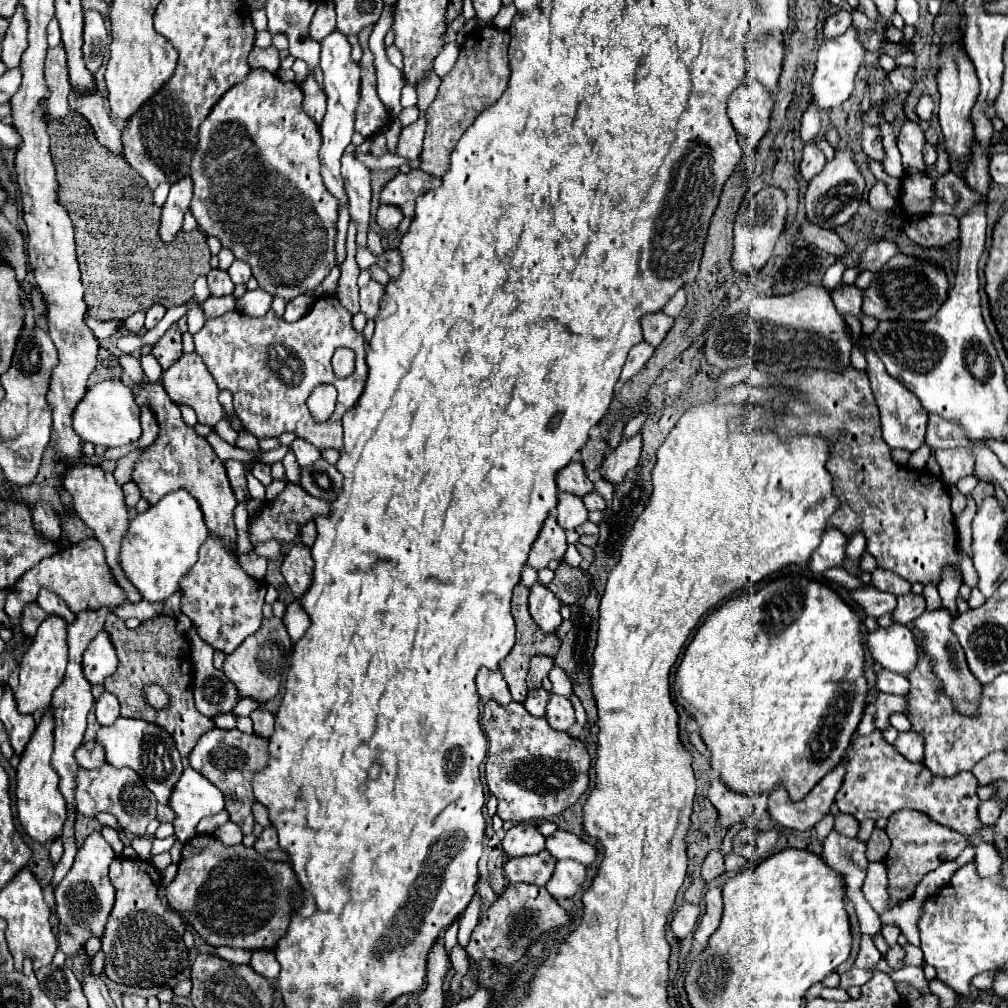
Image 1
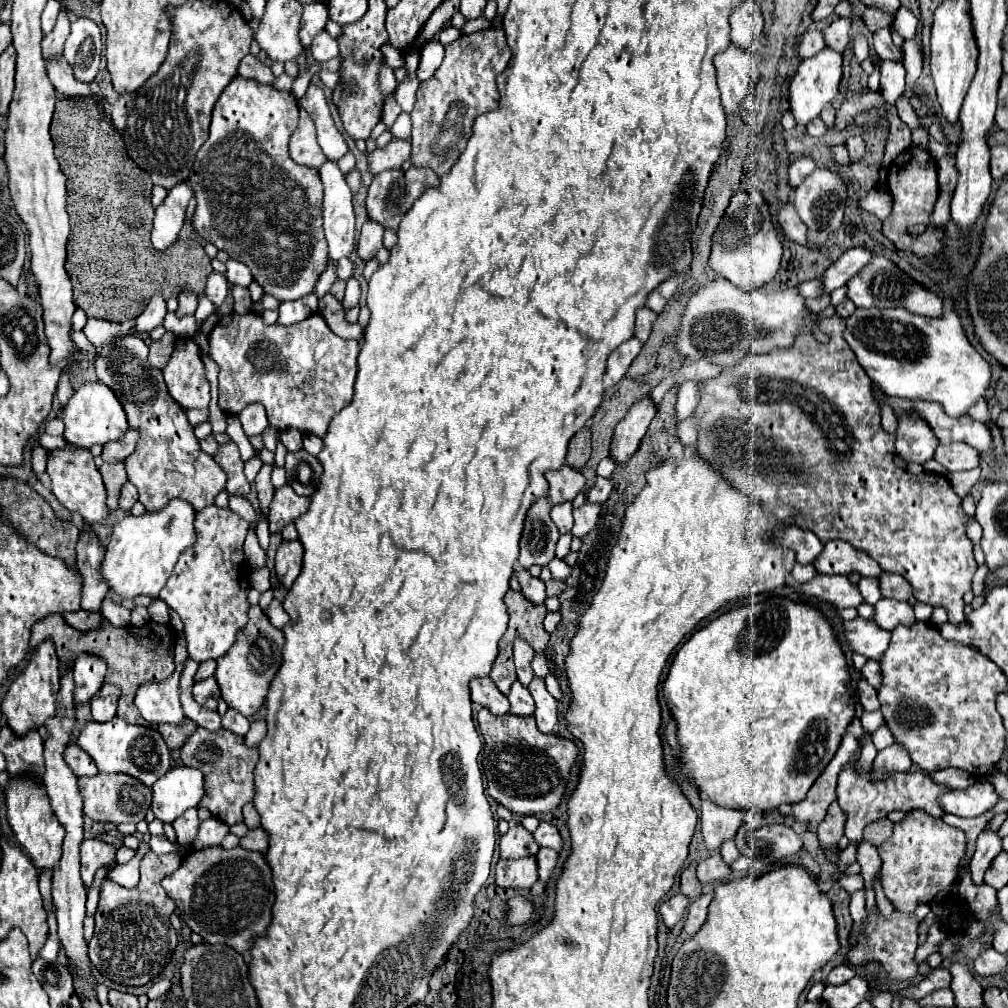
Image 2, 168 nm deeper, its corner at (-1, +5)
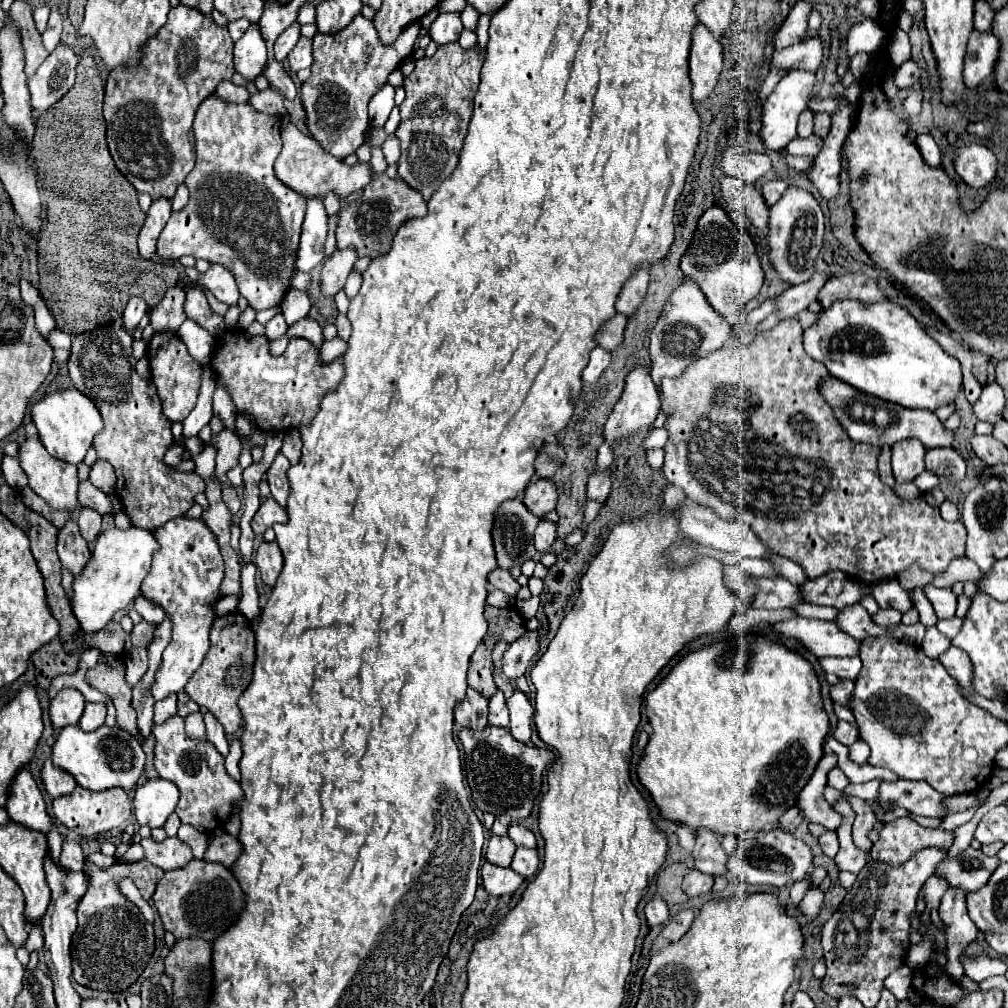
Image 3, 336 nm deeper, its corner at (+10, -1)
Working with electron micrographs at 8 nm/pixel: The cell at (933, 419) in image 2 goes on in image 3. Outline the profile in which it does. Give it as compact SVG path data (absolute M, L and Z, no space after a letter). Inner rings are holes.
M827 376L825 380L821 380L819 394L831 406L837 422L843 426L843 430L849 434L853 442L865 442L873 446L883 446L883 444L893 446L899 440L917 438L923 442L925 448L951 446L953 442L953 432L947 432L943 424L939 422L939 418L929 410L909 410L909 408L901 408L899 404L877 400L875 396L859 392L853 386L833 376Z

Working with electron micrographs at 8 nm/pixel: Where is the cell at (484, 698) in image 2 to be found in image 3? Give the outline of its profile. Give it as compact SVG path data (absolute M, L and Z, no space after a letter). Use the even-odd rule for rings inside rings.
M469 688L463 702L457 704L455 708L455 722L471 730L481 730L487 726L485 712L487 712L487 700L479 692L473 692Z

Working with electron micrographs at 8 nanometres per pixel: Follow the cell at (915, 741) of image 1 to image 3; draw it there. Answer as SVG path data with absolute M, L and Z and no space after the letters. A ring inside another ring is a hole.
M871 780L871 782L865 782L865 784L849 784L843 792L847 796L859 796L867 802L873 802L879 796L879 784L881 784L881 780Z

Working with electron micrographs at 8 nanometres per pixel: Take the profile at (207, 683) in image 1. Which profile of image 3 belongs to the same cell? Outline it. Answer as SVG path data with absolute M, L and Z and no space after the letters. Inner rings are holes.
M179 692L179 696L177 696L177 714L181 718L185 718L187 714L193 714L193 712L199 712L199 706L193 700L189 700L189 696L185 696L185 692Z

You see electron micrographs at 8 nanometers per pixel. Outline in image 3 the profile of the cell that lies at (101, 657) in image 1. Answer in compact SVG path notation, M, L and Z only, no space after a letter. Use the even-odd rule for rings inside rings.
M63 688L57 692L57 696L49 702L49 718L53 730L59 730L63 726L77 726L79 718L83 714L85 698L75 688Z

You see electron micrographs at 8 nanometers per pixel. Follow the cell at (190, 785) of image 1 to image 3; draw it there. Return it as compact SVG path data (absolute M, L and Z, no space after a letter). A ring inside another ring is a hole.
M155 778L137 788L133 798L135 818L141 826L163 826L169 814L173 814L179 800L179 790L167 780Z

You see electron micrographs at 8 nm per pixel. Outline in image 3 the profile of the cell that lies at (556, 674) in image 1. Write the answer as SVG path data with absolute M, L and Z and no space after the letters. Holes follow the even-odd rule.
M525 632L519 640L515 640L505 656L503 656L503 672L507 678L519 678L525 676L531 658L539 652L539 634L537 632Z

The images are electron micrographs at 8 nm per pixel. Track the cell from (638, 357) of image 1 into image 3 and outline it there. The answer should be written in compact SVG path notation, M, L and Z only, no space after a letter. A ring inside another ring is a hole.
M593 348L589 354L589 362L581 372L581 382L595 382L607 366L609 366L609 352L603 348Z

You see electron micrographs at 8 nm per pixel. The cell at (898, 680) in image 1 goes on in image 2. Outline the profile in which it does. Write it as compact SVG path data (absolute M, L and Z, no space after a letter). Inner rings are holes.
M868 660L866 666L862 668L862 678L872 686L872 688L880 688L882 684L882 668L878 664L878 660Z

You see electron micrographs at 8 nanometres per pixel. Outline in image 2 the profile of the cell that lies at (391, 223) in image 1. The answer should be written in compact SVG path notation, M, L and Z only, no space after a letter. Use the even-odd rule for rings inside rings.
M368 220L360 230L358 248L356 248L358 254L366 260L376 256L376 252L382 248L382 236L384 236L384 226L376 220Z

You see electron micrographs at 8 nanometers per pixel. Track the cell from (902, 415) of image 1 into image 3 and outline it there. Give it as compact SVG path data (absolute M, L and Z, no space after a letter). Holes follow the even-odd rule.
M903 440L893 446L893 476L895 482L911 482L925 470L925 446L919 440Z

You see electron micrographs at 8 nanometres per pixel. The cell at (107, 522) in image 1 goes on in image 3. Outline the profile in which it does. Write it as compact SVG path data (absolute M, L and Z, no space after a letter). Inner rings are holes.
M27 438L25 442L19 444L19 464L27 474L31 490L39 494L51 508L69 510L69 512L77 508L77 484L79 484L77 468L73 464L65 464L63 460L49 456L39 438Z

